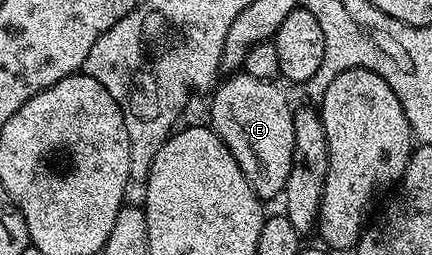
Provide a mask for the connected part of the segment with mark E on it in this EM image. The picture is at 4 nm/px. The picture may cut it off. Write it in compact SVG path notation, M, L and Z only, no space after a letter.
M233 73L226 79L229 79L226 83L218 82L212 92L208 122L227 149L231 149L231 157L243 169L243 177L247 177L257 196L262 201L276 195L278 198L287 185L295 153L294 104L289 104L283 88L268 79L256 79L244 73Z

